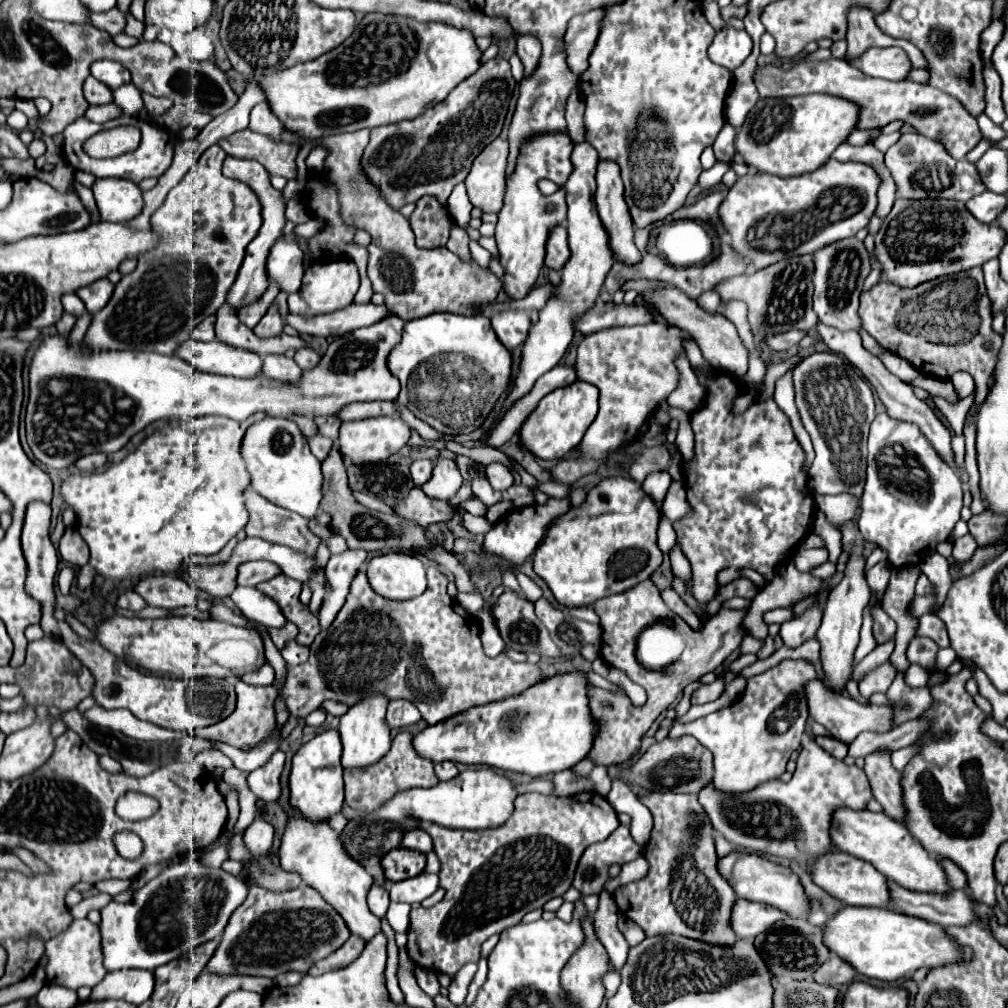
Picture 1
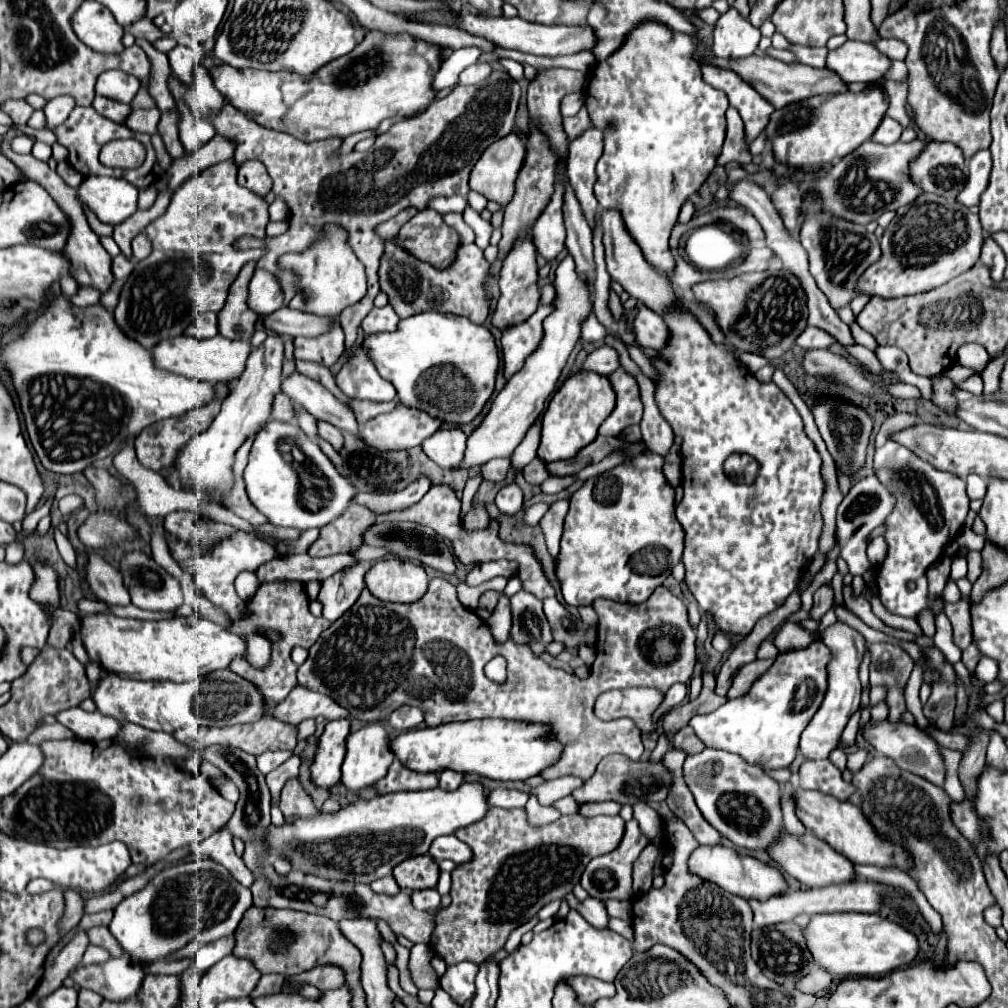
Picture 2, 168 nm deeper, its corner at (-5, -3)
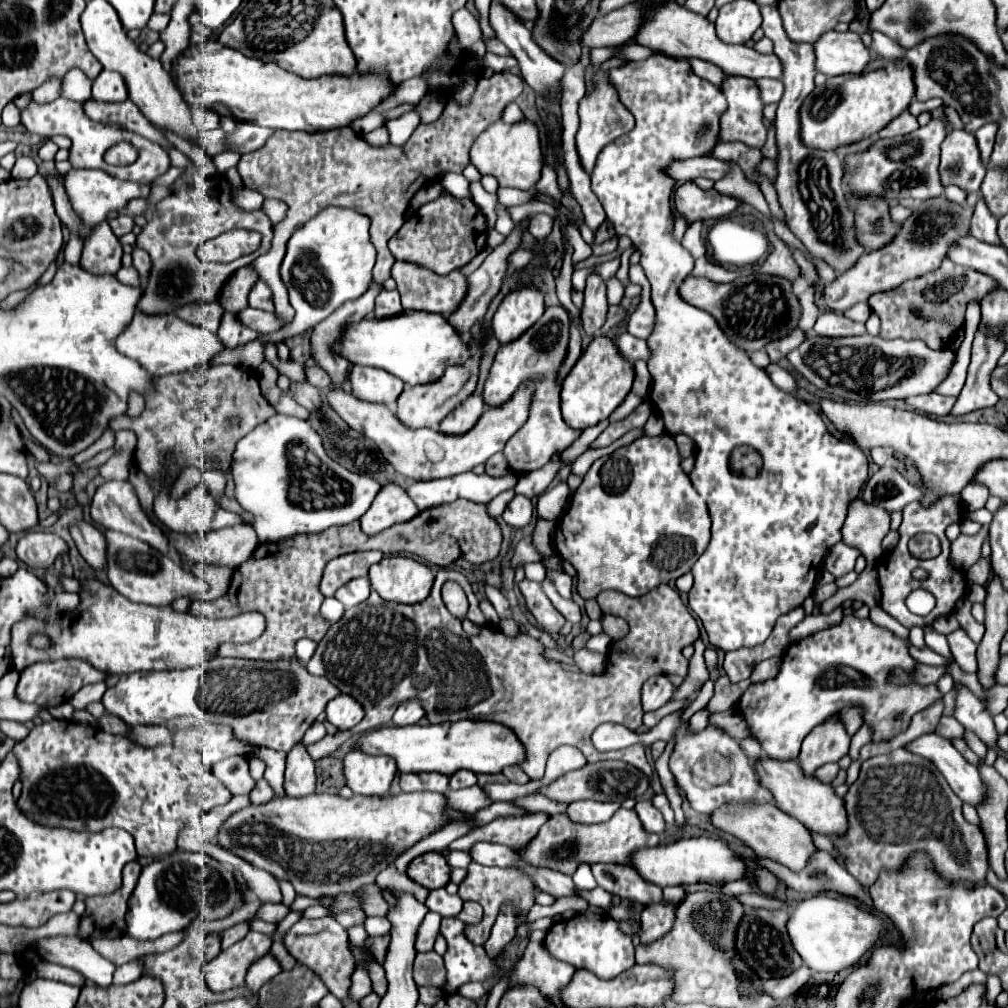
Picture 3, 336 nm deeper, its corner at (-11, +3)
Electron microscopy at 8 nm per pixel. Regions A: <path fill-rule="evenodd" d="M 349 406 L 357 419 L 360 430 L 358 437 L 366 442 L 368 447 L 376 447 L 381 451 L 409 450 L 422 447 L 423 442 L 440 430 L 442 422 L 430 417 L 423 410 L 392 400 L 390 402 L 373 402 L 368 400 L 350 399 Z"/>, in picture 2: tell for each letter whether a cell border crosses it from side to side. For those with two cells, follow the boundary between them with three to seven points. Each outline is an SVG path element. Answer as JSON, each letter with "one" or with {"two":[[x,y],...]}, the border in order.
{"A":{"two":[[397,402],[393,409],[374,415],[364,424],[360,425]]}}

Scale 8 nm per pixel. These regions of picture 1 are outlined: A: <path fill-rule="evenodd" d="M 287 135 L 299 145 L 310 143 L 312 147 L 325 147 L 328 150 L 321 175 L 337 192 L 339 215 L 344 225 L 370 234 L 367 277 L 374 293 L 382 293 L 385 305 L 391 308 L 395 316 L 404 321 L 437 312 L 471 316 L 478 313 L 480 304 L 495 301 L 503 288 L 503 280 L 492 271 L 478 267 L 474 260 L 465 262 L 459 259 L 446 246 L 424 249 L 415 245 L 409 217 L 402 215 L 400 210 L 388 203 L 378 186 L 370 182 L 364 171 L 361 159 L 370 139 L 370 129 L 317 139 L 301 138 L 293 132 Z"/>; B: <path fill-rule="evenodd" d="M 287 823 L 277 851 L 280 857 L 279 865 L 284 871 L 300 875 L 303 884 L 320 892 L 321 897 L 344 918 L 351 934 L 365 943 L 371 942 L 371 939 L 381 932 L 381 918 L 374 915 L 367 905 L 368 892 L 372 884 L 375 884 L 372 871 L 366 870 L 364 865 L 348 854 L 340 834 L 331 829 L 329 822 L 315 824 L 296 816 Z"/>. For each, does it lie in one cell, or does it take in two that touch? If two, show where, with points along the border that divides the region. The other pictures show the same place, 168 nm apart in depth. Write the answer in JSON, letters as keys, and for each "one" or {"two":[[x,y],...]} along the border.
{"A":"one","B":"one"}

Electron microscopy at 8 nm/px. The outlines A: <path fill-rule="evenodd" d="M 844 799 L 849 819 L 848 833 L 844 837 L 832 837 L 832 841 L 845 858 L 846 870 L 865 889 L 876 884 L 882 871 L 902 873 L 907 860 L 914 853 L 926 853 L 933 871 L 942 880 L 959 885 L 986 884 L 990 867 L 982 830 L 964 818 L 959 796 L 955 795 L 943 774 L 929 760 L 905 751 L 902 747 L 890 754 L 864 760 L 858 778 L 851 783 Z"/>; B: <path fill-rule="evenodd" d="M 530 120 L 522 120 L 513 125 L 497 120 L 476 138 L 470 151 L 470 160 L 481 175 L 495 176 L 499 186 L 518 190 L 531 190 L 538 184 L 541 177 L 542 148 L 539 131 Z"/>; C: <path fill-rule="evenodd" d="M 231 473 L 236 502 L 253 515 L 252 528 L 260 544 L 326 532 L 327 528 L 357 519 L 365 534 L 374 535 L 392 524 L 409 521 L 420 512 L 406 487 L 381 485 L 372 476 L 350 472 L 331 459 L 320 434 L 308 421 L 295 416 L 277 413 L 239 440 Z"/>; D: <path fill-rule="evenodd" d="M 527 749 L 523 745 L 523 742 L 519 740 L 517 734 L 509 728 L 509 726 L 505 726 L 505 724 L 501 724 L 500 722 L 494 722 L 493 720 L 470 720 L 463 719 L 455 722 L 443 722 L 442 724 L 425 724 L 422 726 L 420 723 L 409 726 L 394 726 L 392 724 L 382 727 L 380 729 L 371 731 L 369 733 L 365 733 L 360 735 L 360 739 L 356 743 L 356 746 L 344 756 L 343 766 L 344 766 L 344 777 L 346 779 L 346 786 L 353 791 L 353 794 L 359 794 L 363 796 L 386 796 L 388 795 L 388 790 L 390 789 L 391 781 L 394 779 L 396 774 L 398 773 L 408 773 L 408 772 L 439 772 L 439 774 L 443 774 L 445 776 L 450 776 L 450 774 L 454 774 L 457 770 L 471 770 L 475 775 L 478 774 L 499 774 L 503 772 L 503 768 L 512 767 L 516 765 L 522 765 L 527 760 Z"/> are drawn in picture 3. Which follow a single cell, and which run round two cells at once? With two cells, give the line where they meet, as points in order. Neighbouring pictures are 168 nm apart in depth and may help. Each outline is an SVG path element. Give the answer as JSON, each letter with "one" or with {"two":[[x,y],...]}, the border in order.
{"A":"one","B":"one","C":{"two":[[382,485],[371,502],[360,519]]},"D":{"two":[[355,746],[366,753],[390,756],[395,761],[398,772]]}}

